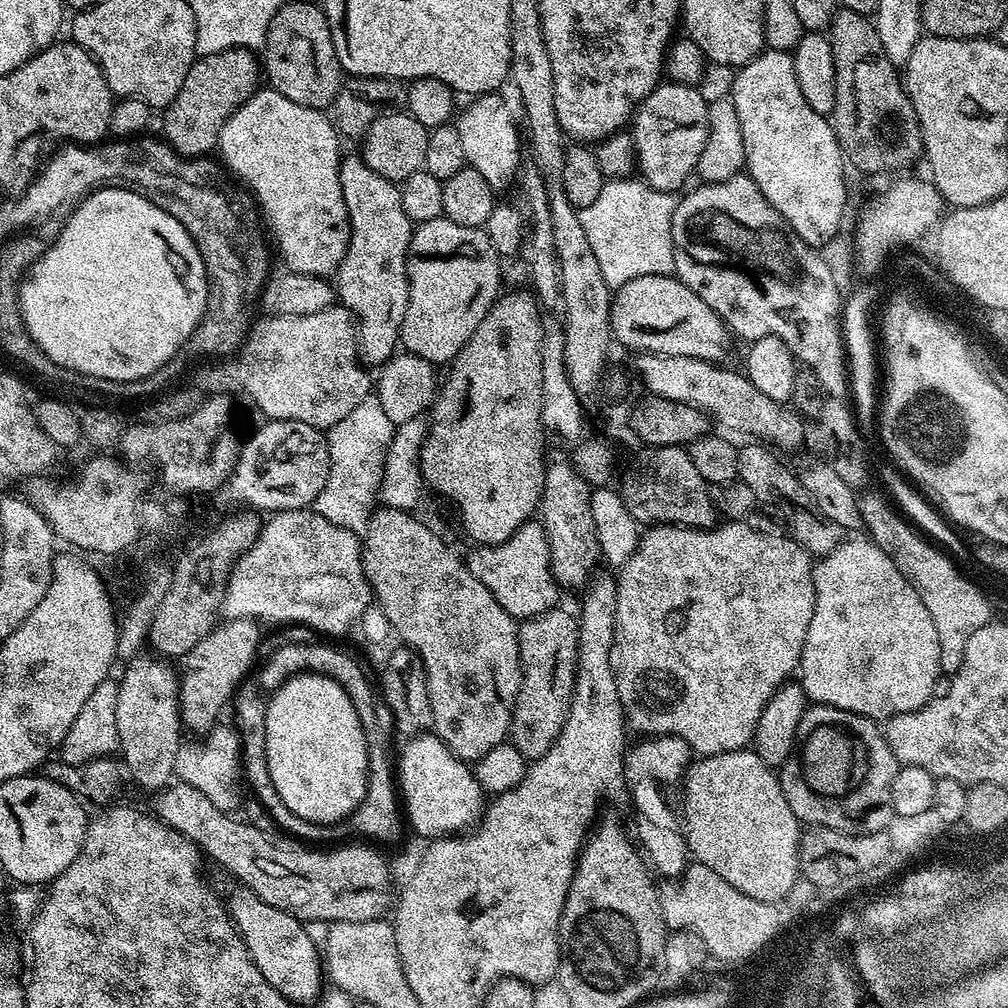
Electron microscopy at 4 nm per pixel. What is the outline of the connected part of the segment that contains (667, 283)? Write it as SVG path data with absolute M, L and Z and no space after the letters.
M646 274L615 289L610 322L615 343L624 348L633 348L636 354L653 352L659 356L689 356L721 366L727 365L732 356L734 336L724 319L710 306L706 306L706 302L702 302L702 298L698 298L698 294L694 294L694 290L676 279L675 275Z

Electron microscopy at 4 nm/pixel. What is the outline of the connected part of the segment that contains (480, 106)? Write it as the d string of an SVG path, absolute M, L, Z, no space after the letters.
M481 93L464 112L459 113L456 120L456 129L462 143L462 152L465 158L465 163L481 174L486 182L490 183L493 190L501 190L509 181L513 181L516 175L517 166L522 155L520 148L520 140L518 132L512 118L512 114L507 104L499 97L499 93Z

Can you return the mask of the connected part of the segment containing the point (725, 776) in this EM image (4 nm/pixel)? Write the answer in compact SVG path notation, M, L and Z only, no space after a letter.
M739 748L713 756L693 759L683 775L684 812L682 829L687 840L687 851L697 864L710 866L714 874L730 882L734 890L754 898L758 902L779 905L787 901L790 890L801 879L800 819L790 810L786 794L780 785L780 777L758 758L754 750Z

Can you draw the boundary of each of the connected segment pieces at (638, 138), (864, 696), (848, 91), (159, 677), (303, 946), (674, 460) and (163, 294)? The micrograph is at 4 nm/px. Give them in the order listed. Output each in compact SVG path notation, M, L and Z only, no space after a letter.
M661 82L655 90L640 103L630 121L632 141L636 147L636 167L645 184L654 190L672 192L683 189L684 183L695 173L698 158L702 158L702 146L706 146L708 133L708 103L702 98L699 87L691 84Z
M871 538L863 539L845 539L832 552L827 552L826 555L819 557L815 561L812 569L814 590L816 591L814 614L810 618L806 642L800 655L798 682L804 687L804 693L807 694L812 704L834 706L838 710L850 710L854 714L868 716L871 720L886 722L891 716L918 710L933 699L934 693L937 691L937 689L935 690L936 679L941 679L942 676L940 659L938 658L938 629L934 626L934 618L930 618L930 610L926 610L922 598L918 598L918 590L914 590L914 586L900 573L898 566L894 566L894 562L886 554L886 550L879 548Z
M841 7L826 35L832 44L836 75L830 123L840 131L836 140L844 143L851 153L851 167L858 170L868 164L869 170L876 172L879 168L906 168L916 159L919 161L924 151L924 135L904 91L901 73L887 57L875 23L863 12Z
M139 654L123 665L124 673L118 676L115 732L118 752L130 780L151 790L167 788L173 783L176 756L182 747L180 678L177 669L168 664L171 663L155 655Z
M236 886L226 896L226 907L262 978L266 978L266 982L270 982L270 986L274 986L274 990L292 1001L293 1005L311 1005L319 997L326 976L322 971L321 949L310 940L304 924L298 918L262 902L258 894L243 886Z
M645 445L627 464L618 491L623 498L628 512L642 526L654 526L658 523L678 524L691 528L711 528L718 520L718 511L710 486L695 469L687 449L683 445L674 447L650 447Z
M130 187L99 188L84 197L72 211L72 216L62 226L58 238L51 241L43 249L39 258L32 264L20 282L19 302L23 326L29 332L30 338L38 345L50 361L68 372L80 372L81 377L93 376L95 379L112 379L118 382L144 380L154 374L164 363L174 359L183 349L184 344L194 334L200 320L207 310L208 290L206 266L203 264L202 254L183 225L183 220L174 218L160 209L154 202Z

